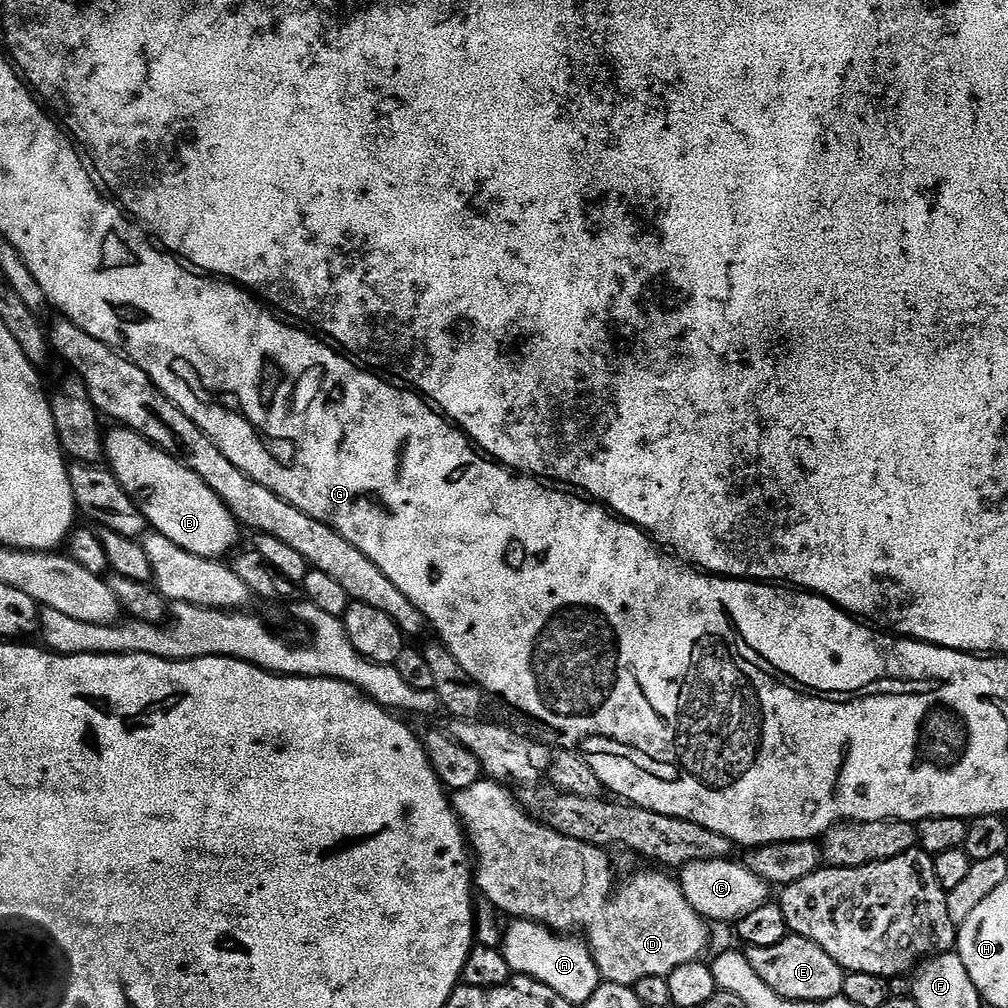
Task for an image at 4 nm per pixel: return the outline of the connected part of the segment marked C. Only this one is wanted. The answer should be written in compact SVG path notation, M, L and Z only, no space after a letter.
M735 859L711 860L710 862L690 862L679 869L678 883L682 894L686 894L686 902L694 906L698 915L705 921L729 920L735 922L741 916L750 914L750 910L758 910L758 906L769 903L770 886L762 878L758 878L743 863L735 864Z

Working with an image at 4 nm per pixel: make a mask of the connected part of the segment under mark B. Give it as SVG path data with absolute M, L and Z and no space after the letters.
M116 426L113 429L113 432L109 431L104 438L107 467L116 475L116 481L120 483L122 490L126 490L128 497L140 507L140 513L144 515L145 521L151 527L153 524L156 527L153 529L159 535L170 538L170 542L174 542L174 546L182 546L182 550L186 550L190 554L213 558L227 557L237 547L235 544L240 540L242 528L236 523L232 512L222 502L222 498L218 498L218 494L214 494L214 490L210 490L210 486L206 486L206 482L202 482L202 478L198 478L198 474L194 474L194 470L190 470L160 448L155 448L144 436L131 432L130 429L123 426Z

